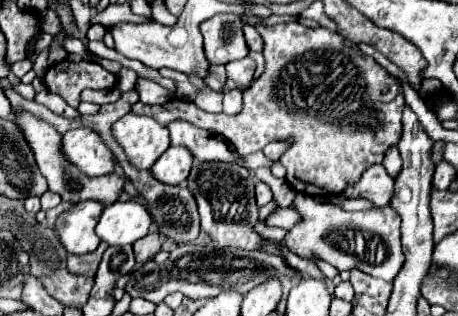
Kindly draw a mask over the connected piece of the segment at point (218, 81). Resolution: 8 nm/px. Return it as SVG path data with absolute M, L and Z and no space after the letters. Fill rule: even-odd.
M212 66L210 76L208 76L208 86L214 92L224 92L224 82L226 82L226 70L224 70L224 66Z

